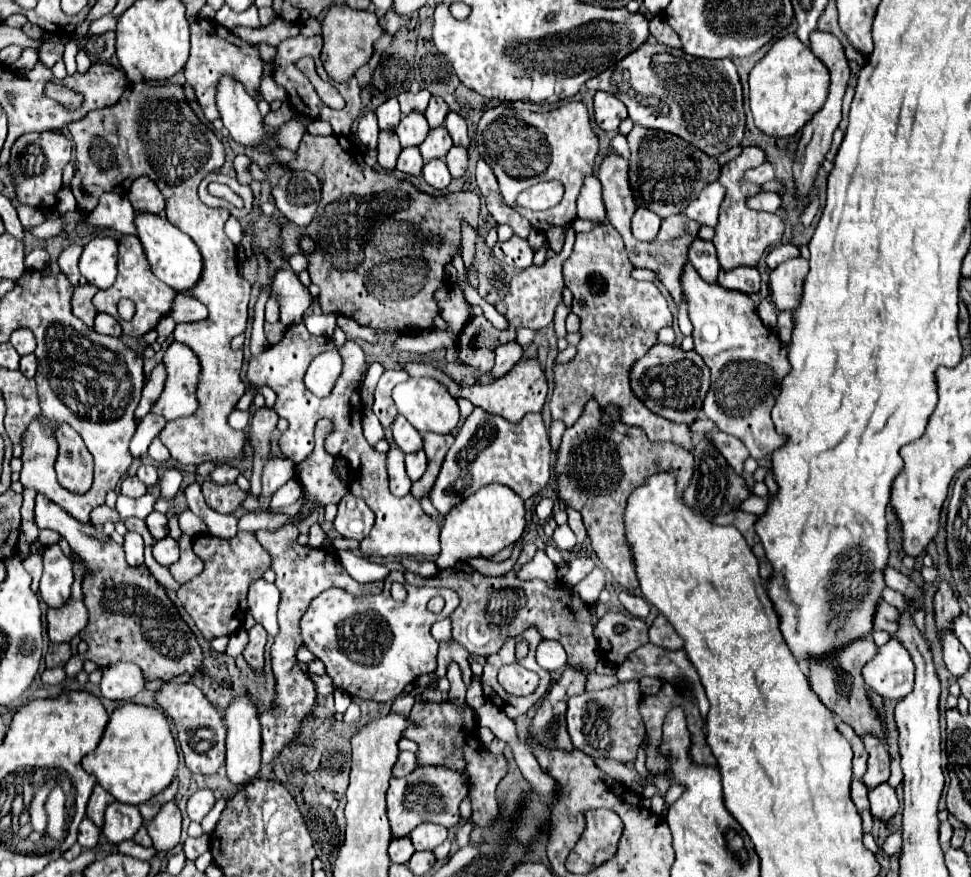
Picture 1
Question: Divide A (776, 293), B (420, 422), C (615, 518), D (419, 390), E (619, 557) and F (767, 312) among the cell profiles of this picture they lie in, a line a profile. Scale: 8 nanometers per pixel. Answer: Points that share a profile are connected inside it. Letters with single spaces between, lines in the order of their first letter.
A
B D
C E
F

